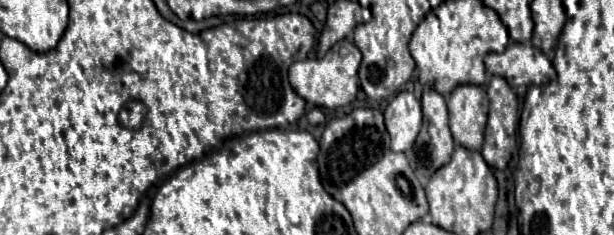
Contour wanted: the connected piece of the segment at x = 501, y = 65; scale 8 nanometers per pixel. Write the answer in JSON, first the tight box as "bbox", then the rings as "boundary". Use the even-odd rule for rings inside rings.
{"bbox":[485,43,557,89],"boundary":[[[509,43],[503,53],[489,53],[485,67],[491,75],[505,77],[513,89],[557,79],[553,64],[545,54],[523,43]]]}

